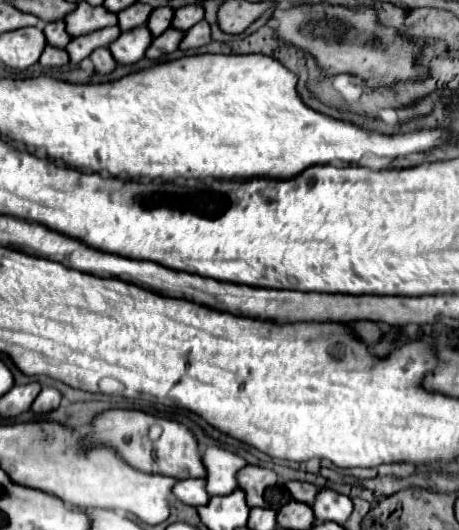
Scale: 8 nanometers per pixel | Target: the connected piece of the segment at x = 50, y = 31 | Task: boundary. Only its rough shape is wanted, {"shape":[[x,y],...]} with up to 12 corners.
{"shape":[[63,21],[47,23],[43,29],[51,47],[65,49],[71,37]]}

